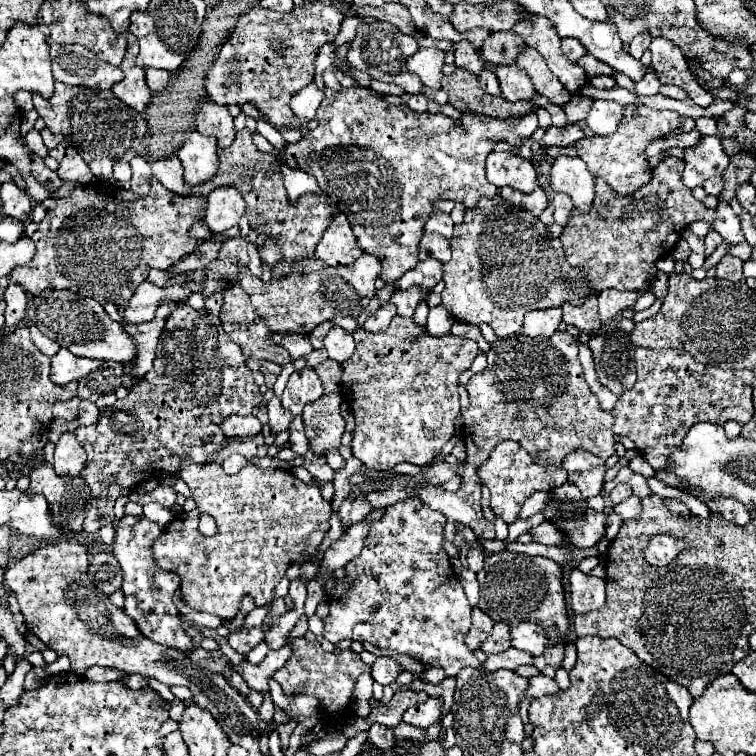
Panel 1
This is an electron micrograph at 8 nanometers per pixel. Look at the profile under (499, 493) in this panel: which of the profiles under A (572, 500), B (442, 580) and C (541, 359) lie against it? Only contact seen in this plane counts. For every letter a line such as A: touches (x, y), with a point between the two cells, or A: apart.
A: touches (557, 486)
B: apart
C: touches (523, 449)

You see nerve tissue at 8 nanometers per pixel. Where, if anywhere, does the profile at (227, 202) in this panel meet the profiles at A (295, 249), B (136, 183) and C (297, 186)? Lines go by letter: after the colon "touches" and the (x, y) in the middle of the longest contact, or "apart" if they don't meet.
A: touches (235, 189)
B: apart
C: apart

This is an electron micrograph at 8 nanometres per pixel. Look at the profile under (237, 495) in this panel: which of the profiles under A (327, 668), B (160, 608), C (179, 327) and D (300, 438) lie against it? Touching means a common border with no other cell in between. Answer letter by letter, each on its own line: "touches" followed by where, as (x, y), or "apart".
A: apart
B: touches (160, 565)
C: touches (194, 462)
D: apart

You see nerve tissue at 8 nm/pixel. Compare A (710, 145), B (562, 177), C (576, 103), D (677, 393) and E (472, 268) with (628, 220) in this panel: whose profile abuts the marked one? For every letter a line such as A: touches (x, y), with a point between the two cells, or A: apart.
A: touches (682, 176)
B: touches (592, 201)
C: apart
D: apart
E: touches (576, 266)

